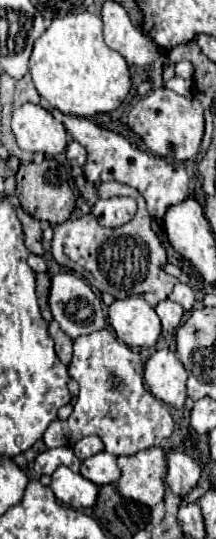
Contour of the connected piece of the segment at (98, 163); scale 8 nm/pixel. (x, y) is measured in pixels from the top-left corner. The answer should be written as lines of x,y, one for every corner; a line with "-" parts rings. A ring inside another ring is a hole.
50,109
50,113
54,115
56,121
64,124
75,141
86,147
88,163
84,167
84,173
88,181
104,183
108,179
116,179
120,183
138,189
146,199
148,213
152,217
164,217
170,205
176,205
178,201
184,201
188,197
188,175
184,167
176,167
174,163
166,163
166,159
154,157
143,149
141,151
138,147
130,145
130,141
124,139
122,135
116,135
108,129
96,129
96,123
90,119
64,115
58,109

